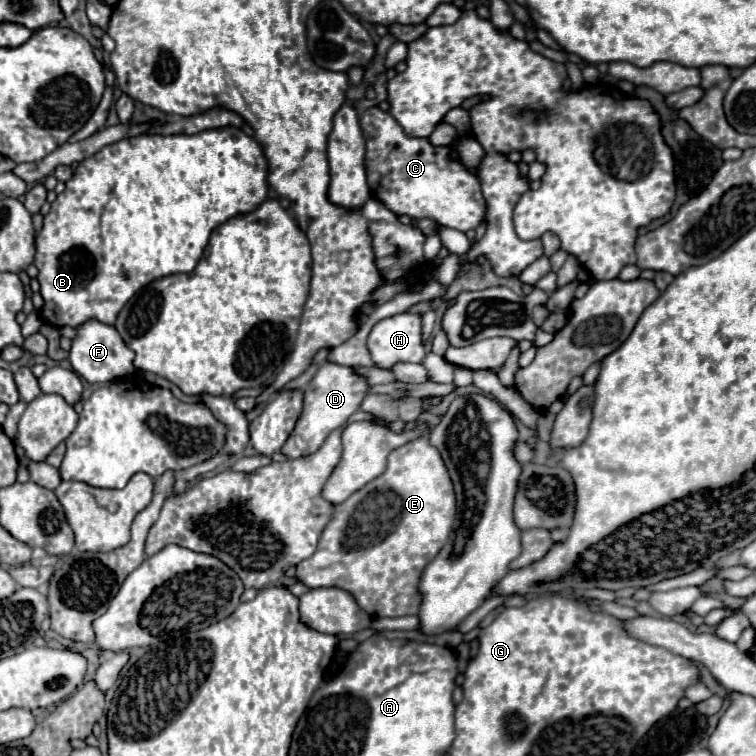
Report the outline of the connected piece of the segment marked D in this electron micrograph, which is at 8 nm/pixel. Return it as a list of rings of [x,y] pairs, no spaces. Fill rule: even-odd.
[[[324,362],[316,376],[310,380],[308,384],[310,388],[304,392],[304,410],[290,434],[290,438],[286,440],[286,444],[280,448],[280,452],[288,458],[302,458],[302,456],[310,456],[314,454],[326,440],[326,436],[344,426],[346,420],[358,410],[364,394],[368,392],[368,384],[364,382],[364,378],[356,376],[352,372],[352,368],[346,366],[338,366],[338,364],[330,364]]]

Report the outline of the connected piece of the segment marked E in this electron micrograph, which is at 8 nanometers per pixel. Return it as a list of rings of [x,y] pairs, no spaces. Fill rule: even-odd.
[[[422,436],[396,448],[388,456],[388,468],[384,474],[368,482],[362,490],[354,492],[346,502],[334,506],[334,514],[318,540],[316,552],[296,566],[294,576],[308,588],[334,586],[350,592],[358,606],[372,618],[418,614],[422,604],[422,592],[418,588],[420,576],[426,564],[430,564],[430,560],[434,560],[434,556],[446,544],[454,516],[454,486],[450,484],[450,476],[442,458],[438,456],[438,450],[430,446],[426,436]]]

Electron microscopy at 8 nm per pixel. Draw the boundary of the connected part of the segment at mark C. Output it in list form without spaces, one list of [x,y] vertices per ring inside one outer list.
[[[370,108],[360,116],[360,126],[366,138],[366,174],[368,184],[376,200],[380,200],[394,214],[406,214],[410,218],[432,218],[446,228],[468,232],[478,228],[486,220],[486,200],[480,192],[480,184],[472,172],[464,168],[462,162],[450,160],[446,146],[434,148],[428,138],[408,138],[398,122],[380,108]]]

